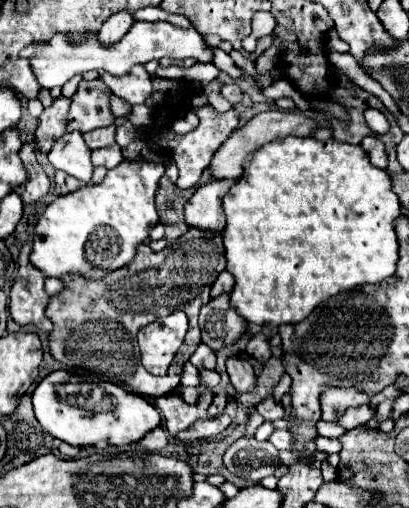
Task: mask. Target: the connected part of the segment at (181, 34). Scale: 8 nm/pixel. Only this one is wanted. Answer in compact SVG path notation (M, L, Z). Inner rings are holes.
M135 22L127 36L119 40L119 44L101 46L95 36L89 36L87 40L81 40L79 44L73 44L65 36L53 36L47 44L33 44L31 48L25 48L23 58L31 60L31 68L41 84L41 88L55 88L63 86L67 80L71 80L75 74L83 74L87 70L107 70L115 76L123 76L129 72L135 64L147 64L149 60L161 60L161 58L195 58L199 62L211 62L211 50L201 40L201 34L195 28L183 30L175 28L167 22Z

